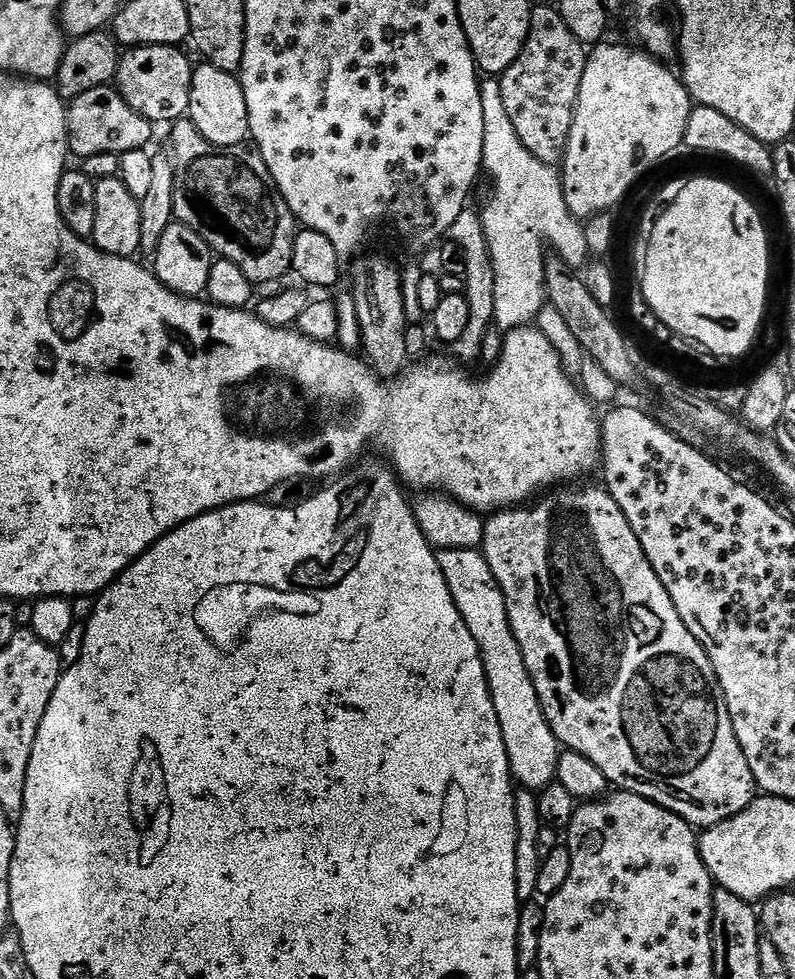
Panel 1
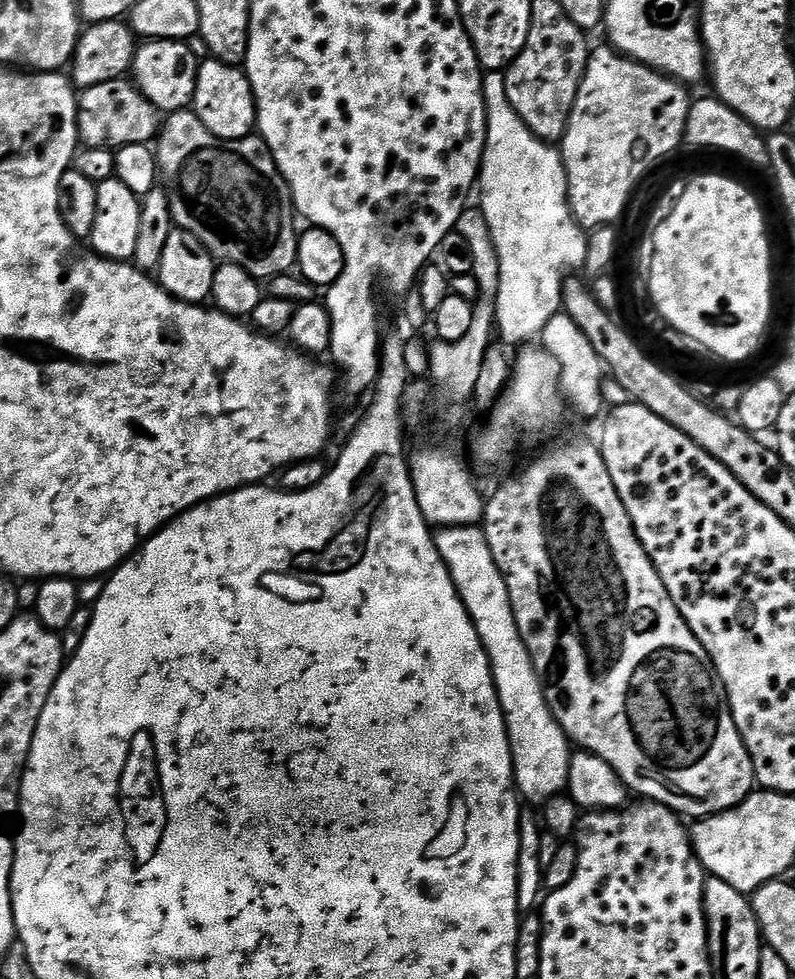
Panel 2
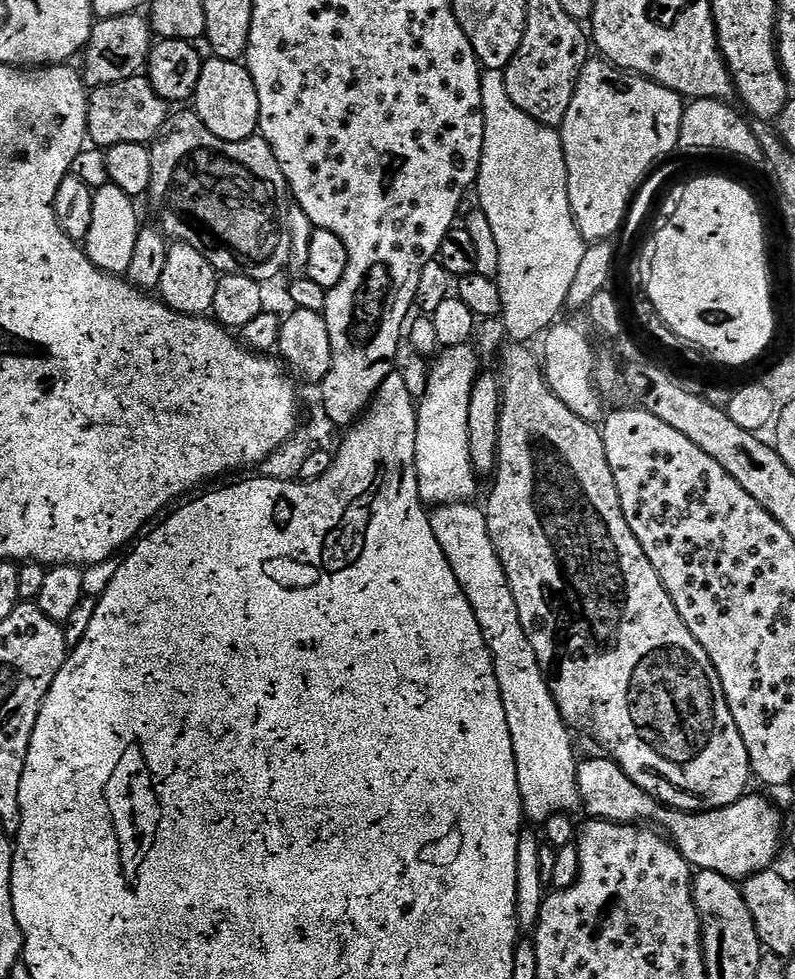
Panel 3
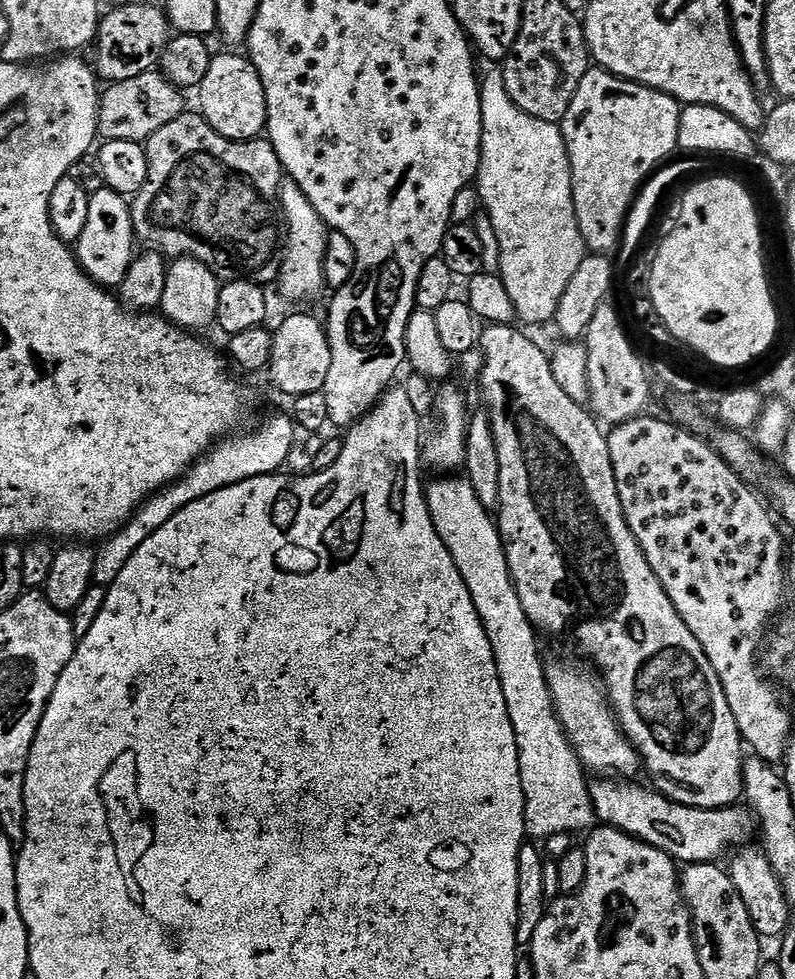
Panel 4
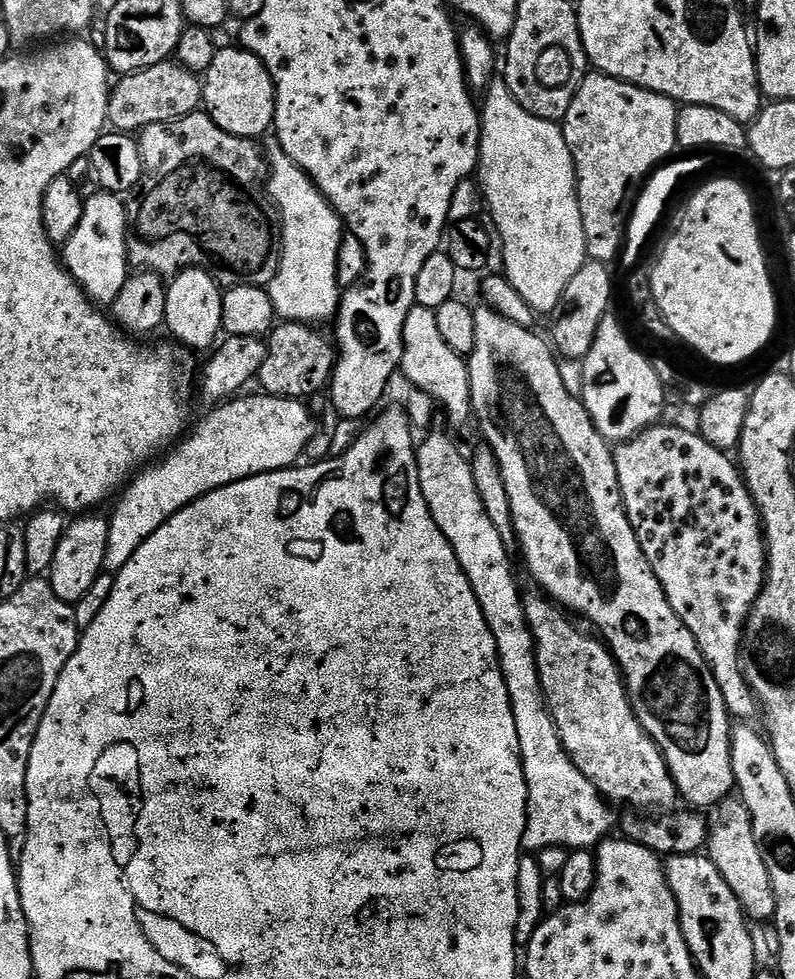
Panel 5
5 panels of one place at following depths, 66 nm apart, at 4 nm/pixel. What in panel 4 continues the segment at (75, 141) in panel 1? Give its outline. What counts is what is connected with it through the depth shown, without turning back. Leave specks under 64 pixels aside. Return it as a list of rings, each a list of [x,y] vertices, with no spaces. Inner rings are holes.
[[[153,70],[138,74],[138,78],[126,78],[117,84],[109,83],[100,93],[98,126],[96,131],[101,141],[138,142],[144,144],[162,126],[174,122],[186,110],[185,93],[165,78],[163,72]]]

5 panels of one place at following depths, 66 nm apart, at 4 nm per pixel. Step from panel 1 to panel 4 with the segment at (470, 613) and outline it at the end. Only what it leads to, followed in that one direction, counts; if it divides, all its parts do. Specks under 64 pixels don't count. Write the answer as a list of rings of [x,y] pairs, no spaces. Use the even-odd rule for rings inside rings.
[[[444,474],[436,479],[440,480],[434,481],[433,484],[429,483],[426,488],[430,518],[434,522],[434,530],[438,530],[438,538],[442,538],[442,542],[446,542],[446,550],[450,550],[450,558],[454,558],[454,566],[458,566],[458,574],[462,574],[462,582],[466,582],[466,590],[470,590],[470,598],[474,598],[474,610],[478,610],[478,618],[482,618],[486,638],[490,638],[490,646],[494,650],[494,662],[498,666],[498,678],[502,682],[502,694],[506,698],[506,710],[514,726],[524,791],[524,831],[536,842],[544,842],[548,836],[563,832],[587,833],[597,823],[596,811],[590,802],[588,789],[590,780],[589,777],[584,777],[586,769],[580,763],[576,751],[568,741],[567,732],[556,717],[556,708],[552,704],[548,679],[544,673],[546,660],[540,657],[539,642],[541,641],[530,618],[526,618],[526,610],[522,610],[522,602],[518,598],[518,590],[514,586],[506,562],[504,543],[500,537],[497,521],[489,508],[478,502],[478,494],[474,494],[474,486],[470,486],[466,478],[456,474]]]

